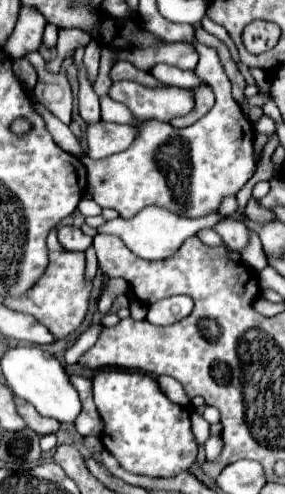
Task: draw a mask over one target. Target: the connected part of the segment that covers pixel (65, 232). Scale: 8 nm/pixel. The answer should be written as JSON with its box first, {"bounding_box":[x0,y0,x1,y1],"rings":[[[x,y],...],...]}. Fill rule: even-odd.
{"bounding_box":[58,226,92,252],"rings":[[[60,226],[60,228],[58,228],[58,242],[60,242],[66,250],[84,252],[86,248],[92,246],[92,236],[82,234],[80,228],[74,228],[74,226]]]}

